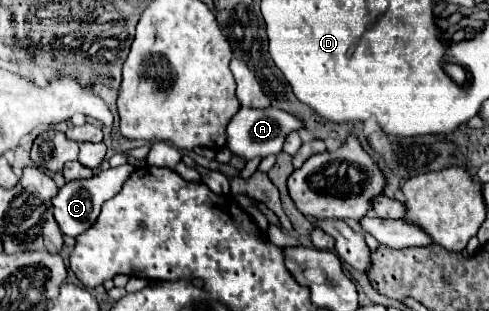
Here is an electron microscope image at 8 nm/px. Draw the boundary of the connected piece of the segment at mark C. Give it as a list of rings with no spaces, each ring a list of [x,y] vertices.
[[[129,163],[127,165],[121,165],[121,167],[111,167],[111,169],[105,169],[97,175],[93,175],[91,179],[77,179],[77,181],[69,181],[65,183],[59,193],[51,199],[53,201],[53,215],[59,223],[59,229],[63,231],[63,235],[69,235],[69,237],[77,237],[81,235],[83,231],[87,231],[99,217],[99,211],[101,211],[101,205],[111,199],[113,195],[119,193],[121,185],[125,183],[127,175],[133,171],[135,167],[131,167]]]

